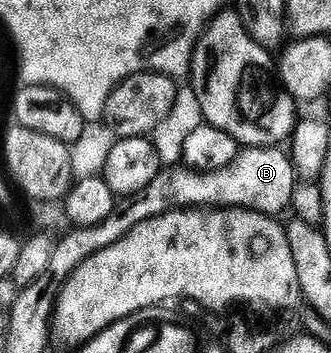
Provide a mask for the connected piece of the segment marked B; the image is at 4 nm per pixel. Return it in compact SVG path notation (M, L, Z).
M281 145L247 146L239 149L236 160L224 170L199 172L191 170L185 164L167 165L140 193L129 199L127 206L115 205L112 216L98 226L79 226L71 229L67 238L57 241L54 254L51 256L49 277L58 284L65 284L74 270L84 264L92 255L116 244L136 224L152 220L169 210L179 208L237 208L255 210L257 214L282 216L285 210L291 209L296 171L294 160Z

